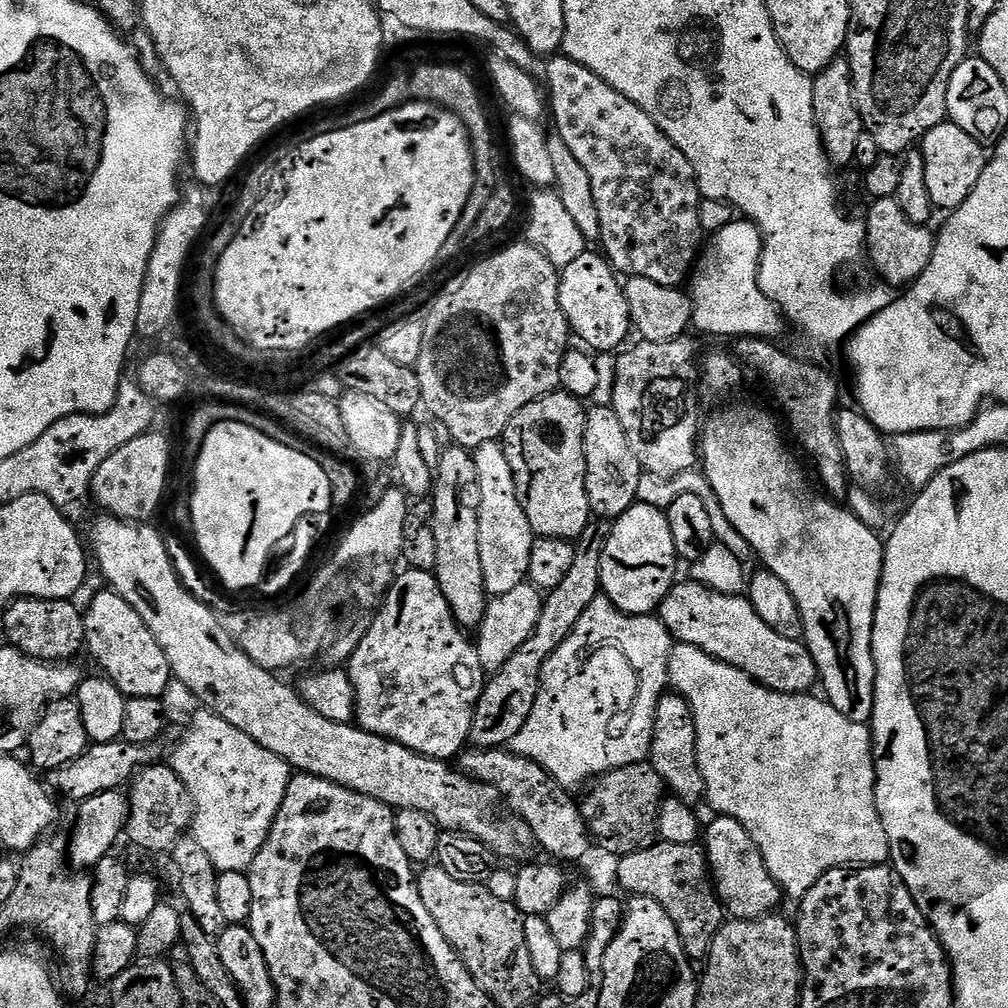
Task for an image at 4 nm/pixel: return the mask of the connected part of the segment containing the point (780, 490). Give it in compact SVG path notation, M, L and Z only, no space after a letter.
M732 404L729 408L724 408L721 412L716 412L712 417L705 419L702 424L702 431L698 437L698 456L702 461L702 471L704 477L714 486L714 494L718 494L718 502L722 510L726 510L726 518L730 518L730 526L750 542L753 553L761 560L763 567L772 572L782 582L786 582L786 590L794 594L794 602L798 602L798 610L802 614L804 623L803 643L807 644L810 654L816 663L816 670L819 679L824 684L823 695L828 703L838 710L838 714L846 714L850 722L868 724L872 718L874 710L874 690L876 689L876 667L874 666L874 654L872 653L872 631L874 630L874 618L876 617L876 599L880 589L880 575L884 569L884 544L875 531L867 528L851 510L843 503L832 498L825 498L823 495L816 496L812 489L812 484L808 481L808 476L804 473L804 468L792 457L792 452L788 449L788 444L784 441L784 436L780 433L780 428L776 425L776 420L768 412L763 412L760 408L751 408L748 404Z

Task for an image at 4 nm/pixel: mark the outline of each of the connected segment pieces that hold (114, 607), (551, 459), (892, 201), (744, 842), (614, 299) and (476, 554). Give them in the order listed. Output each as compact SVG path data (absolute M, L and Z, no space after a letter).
M111 590L100 592L92 601L89 602L88 608L83 609L84 614L84 648L86 652L96 659L96 664L101 668L99 670L109 682L121 691L127 699L134 698L154 698L161 699L168 688L168 683L173 683L174 677L170 662L166 662L166 654L162 654L162 646L158 646L158 638L150 634L150 626L142 622L138 610L126 602L118 593Z
M551 392L522 406L522 410L510 418L502 437L510 470L514 470L518 502L522 502L522 510L526 510L526 519L537 537L575 542L593 519L592 507L586 498L586 408L580 404L583 403L568 392Z
M895 196L872 200L869 205L866 219L867 259L872 259L872 268L883 283L896 290L911 286L934 258L936 232L931 227L910 222L910 218L902 214L902 206L898 206Z
M717 815L712 819L716 820L710 821L709 824L707 821L706 827L703 829L702 847L708 858L716 896L723 904L725 913L734 920L756 920L759 916L775 913L779 909L776 907L779 906L780 900L782 901L780 885L774 882L770 870L766 870L766 862L758 850L758 846L754 846L754 838L750 838L750 834L746 834L746 826L742 826L742 822L729 816Z
M586 250L582 258L577 258L575 262L570 262L570 266L562 269L558 298L571 335L575 339L577 336L585 344L581 345L593 353L612 354L623 349L624 339L633 335L630 302L626 302L624 286L616 269L599 251L592 251Z
M445 448L442 462L434 469L434 487L430 493L430 511L434 542L438 542L438 562L434 575L446 602L461 628L479 629L490 599L486 578L482 578L482 554L478 550L478 470L472 452L466 448Z

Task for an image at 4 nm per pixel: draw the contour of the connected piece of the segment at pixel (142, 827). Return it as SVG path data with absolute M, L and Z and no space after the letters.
M161 762L150 768L142 768L130 781L130 789L127 793L130 811L128 814L127 839L132 839L144 852L171 853L178 841L185 839L186 833L191 829L192 819L196 813L194 802L190 798L190 790L186 790L186 782L178 778L178 774L167 763Z

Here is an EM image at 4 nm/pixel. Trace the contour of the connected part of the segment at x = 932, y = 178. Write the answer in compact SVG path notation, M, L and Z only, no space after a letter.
M945 122L927 132L918 147L924 159L926 190L930 190L933 209L951 210L962 206L970 198L970 190L978 186L978 178L982 178L982 170L988 164L985 145L970 138L962 126Z

